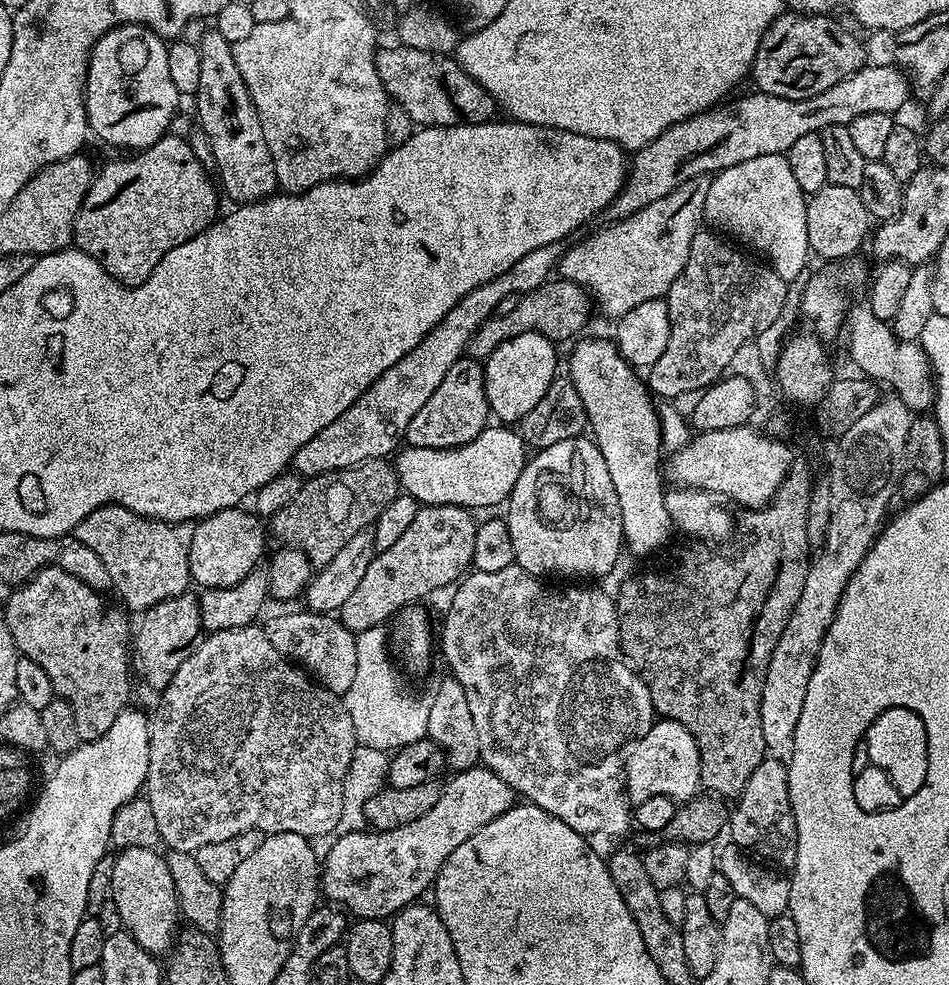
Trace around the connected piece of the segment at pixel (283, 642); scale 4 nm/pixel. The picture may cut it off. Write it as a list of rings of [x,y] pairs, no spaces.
[[[301,610],[272,617],[265,622],[264,629],[279,653],[302,667],[317,683],[321,683],[336,695],[343,696],[354,682],[357,670],[355,633],[349,631],[337,617]]]

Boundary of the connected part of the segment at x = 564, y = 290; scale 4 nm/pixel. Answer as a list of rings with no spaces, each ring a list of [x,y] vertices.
[[[549,279],[548,283],[538,286],[532,292],[523,293],[518,306],[511,314],[494,315],[482,322],[482,326],[478,326],[478,330],[474,330],[470,338],[467,355],[471,359],[483,362],[490,354],[494,354],[494,350],[498,350],[498,346],[502,346],[502,342],[510,342],[510,338],[518,338],[518,334],[527,332],[537,332],[553,342],[568,339],[571,341],[583,333],[580,331],[588,320],[588,304],[590,308],[588,293],[579,288],[573,280]]]

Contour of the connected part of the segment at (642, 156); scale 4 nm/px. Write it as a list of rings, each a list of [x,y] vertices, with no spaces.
[[[888,64],[859,68],[850,78],[842,78],[842,82],[830,86],[830,90],[822,90],[822,94],[810,98],[791,100],[756,90],[753,96],[744,96],[733,104],[724,102],[697,116],[679,120],[645,148],[635,149],[633,156],[636,157],[631,157],[624,191],[618,193],[606,209],[607,219],[612,222],[624,220],[650,206],[650,202],[666,198],[670,190],[695,176],[704,178],[730,166],[750,162],[750,158],[762,158],[762,154],[783,156],[805,134],[818,134],[826,126],[848,125],[858,118],[858,114],[896,114],[908,100],[910,80],[899,67]]]

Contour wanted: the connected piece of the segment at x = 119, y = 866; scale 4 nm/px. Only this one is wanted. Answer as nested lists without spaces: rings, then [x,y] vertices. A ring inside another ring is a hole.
[[[142,846],[119,849],[115,853],[116,861],[110,897],[118,906],[123,931],[131,935],[134,942],[138,942],[138,946],[142,946],[150,954],[167,953],[177,939],[178,929],[182,924],[168,861],[158,853],[156,848]]]

